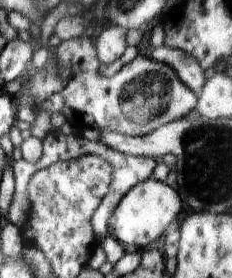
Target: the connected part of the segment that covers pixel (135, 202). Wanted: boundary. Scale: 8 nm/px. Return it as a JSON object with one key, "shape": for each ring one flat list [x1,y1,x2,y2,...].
{"shape":[[151,177,149,180,142,181,141,184,134,185,125,199,119,203,118,209,114,213,111,234,120,243,136,245,137,248,147,247,153,241,157,241,163,235,163,231,167,229,167,225,171,225,181,215,183,204,173,187,167,187,166,183,159,183]]}

